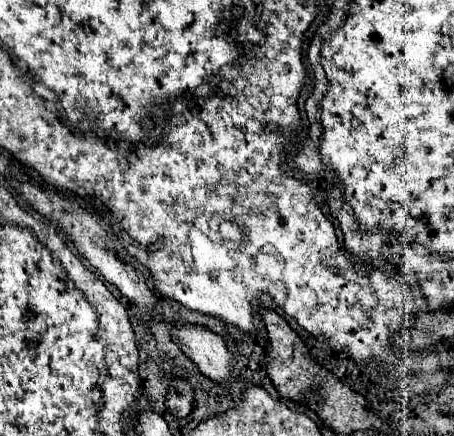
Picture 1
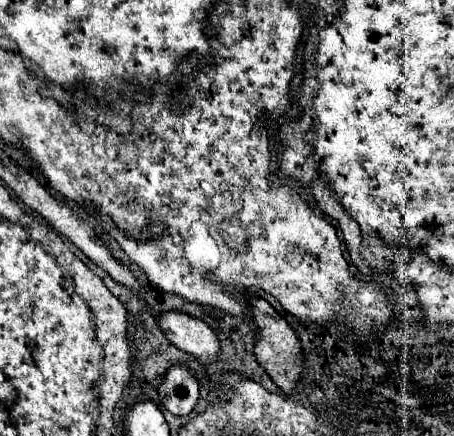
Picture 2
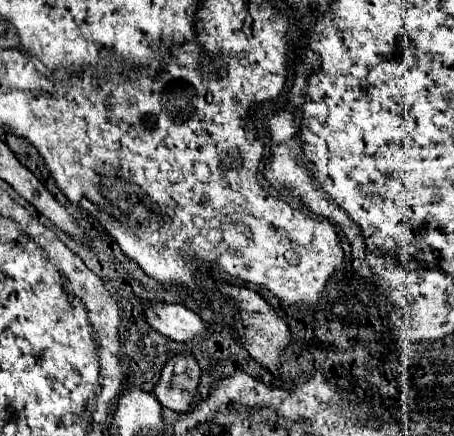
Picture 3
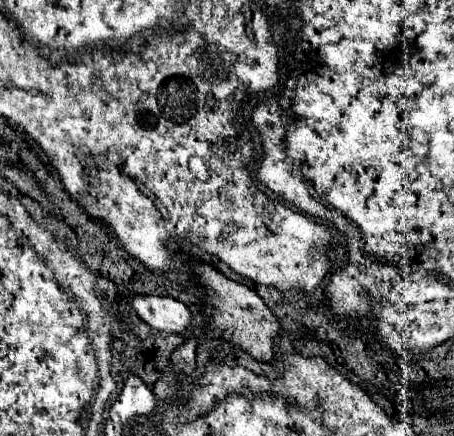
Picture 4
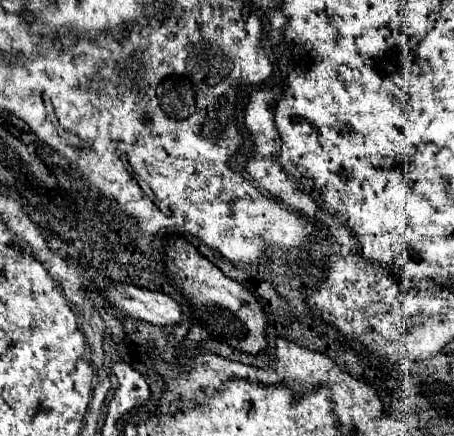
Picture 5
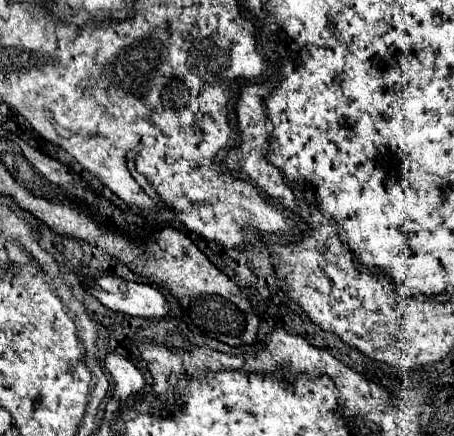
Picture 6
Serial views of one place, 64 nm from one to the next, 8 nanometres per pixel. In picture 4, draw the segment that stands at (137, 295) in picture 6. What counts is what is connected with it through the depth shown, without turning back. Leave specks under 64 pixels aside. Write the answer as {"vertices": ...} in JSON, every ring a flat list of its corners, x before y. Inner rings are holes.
{"vertices":[[134,296,130,304,138,316,158,332,184,334,192,326,192,312,174,298]]}

